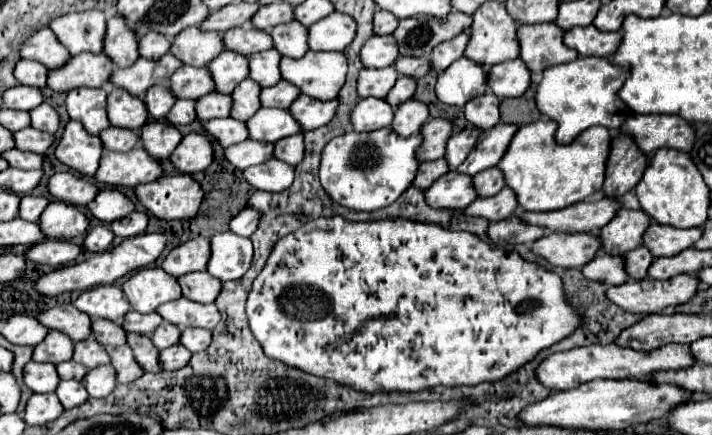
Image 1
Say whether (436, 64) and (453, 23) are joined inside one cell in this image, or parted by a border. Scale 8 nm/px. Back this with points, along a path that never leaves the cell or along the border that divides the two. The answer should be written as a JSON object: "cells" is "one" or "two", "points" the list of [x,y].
{"cells":"two","points":[[429,59],[431,58],[432,50],[437,45],[451,40],[469,29]]}

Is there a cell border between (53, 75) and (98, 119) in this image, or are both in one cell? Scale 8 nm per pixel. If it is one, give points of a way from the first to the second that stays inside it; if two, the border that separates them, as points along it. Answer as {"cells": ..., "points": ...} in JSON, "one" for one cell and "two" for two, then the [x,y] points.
{"cells":"two","points":[[67,93],[70,90],[74,90],[74,88],[106,87]]}

